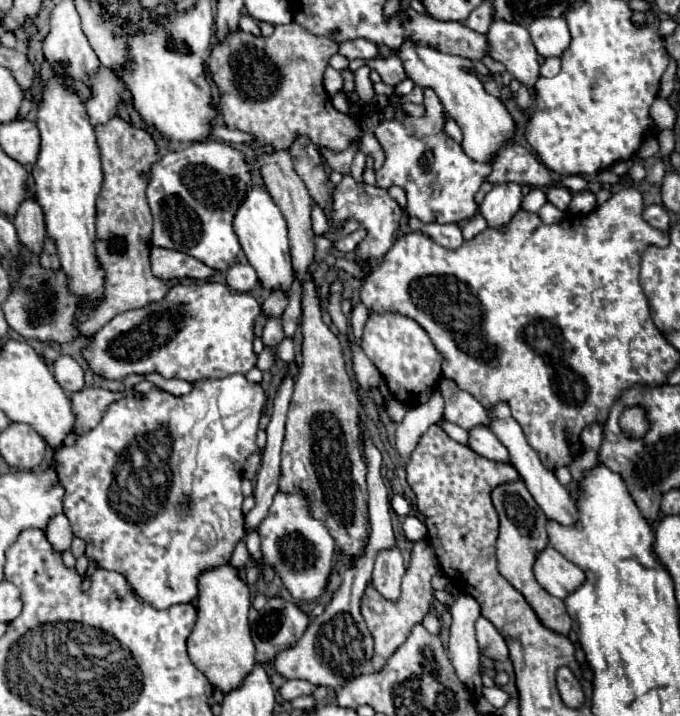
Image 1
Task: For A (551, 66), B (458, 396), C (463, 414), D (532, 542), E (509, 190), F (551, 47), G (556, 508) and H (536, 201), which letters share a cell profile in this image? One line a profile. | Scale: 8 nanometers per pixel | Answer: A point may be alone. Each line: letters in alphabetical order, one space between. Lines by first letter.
A
B C
D
E
F
G
H

